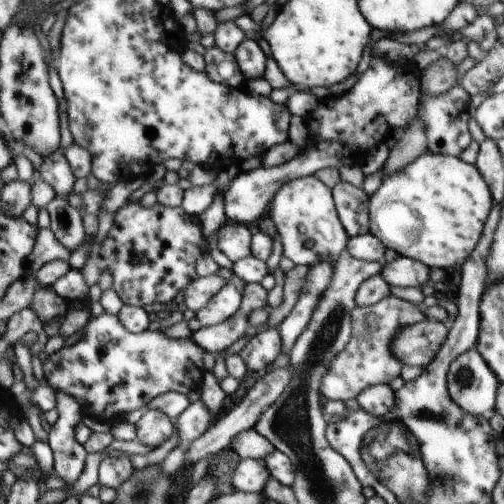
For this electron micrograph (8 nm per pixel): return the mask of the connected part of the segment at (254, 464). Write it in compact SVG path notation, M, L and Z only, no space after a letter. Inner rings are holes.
M242 458L236 470L232 472L232 486L235 491L261 494L266 487L271 474L258 459Z

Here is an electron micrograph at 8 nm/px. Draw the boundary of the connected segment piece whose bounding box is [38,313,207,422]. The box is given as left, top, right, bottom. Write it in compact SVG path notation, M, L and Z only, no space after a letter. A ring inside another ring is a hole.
M108 313L91 319L85 325L82 340L48 355L38 369L39 376L44 378L54 391L70 394L81 404L86 414L96 420L112 422L116 416L127 415L148 406L151 400L164 393L174 391L186 395L190 390L199 389L207 371L204 366L206 350L197 346L191 338L176 340L166 336L162 331L149 329L134 334L124 328L117 316Z

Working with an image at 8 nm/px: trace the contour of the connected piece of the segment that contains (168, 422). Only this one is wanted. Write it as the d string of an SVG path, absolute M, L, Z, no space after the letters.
M148 410L135 424L137 439L153 448L168 440L174 432L175 424L167 414L160 410Z

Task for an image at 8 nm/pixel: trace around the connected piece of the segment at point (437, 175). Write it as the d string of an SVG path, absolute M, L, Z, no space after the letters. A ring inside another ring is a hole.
M427 150L400 172L383 177L381 186L369 196L370 233L386 249L395 250L399 256L422 261L430 269L456 269L470 258L476 248L493 204L490 188L474 164L466 163L460 157Z

